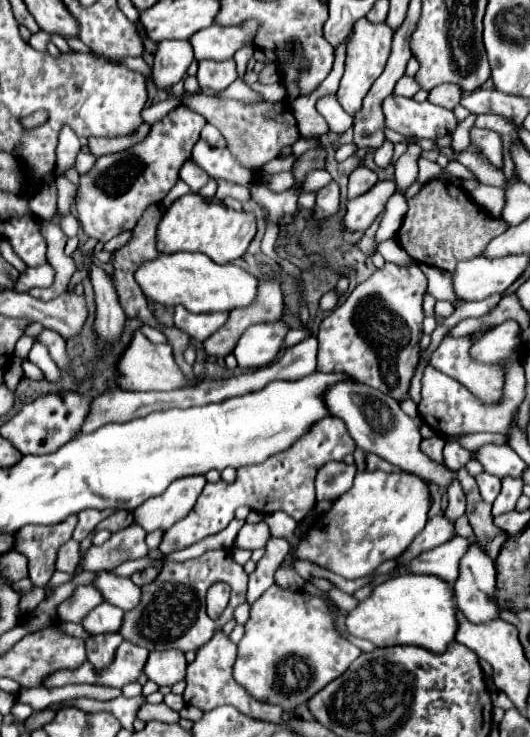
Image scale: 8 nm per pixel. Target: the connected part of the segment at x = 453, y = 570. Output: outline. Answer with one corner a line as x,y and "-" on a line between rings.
454,537
436,549
420,553
420,557
414,557
410,563
406,563
406,567
410,573
434,575
440,577
442,581
454,583
458,577
458,561
466,553
468,545
470,545
468,539

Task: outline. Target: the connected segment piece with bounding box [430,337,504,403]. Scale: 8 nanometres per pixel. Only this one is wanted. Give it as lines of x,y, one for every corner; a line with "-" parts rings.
444,337
430,357
430,365
468,387
484,403
500,399
504,371
500,365
480,365
470,359
470,337

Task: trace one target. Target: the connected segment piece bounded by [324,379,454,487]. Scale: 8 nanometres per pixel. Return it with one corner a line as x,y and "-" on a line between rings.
348,379
348,381
338,381
336,385
328,387
324,391
324,403
328,405
328,411
332,417
338,417
346,423
350,437
356,441
356,445
364,453
376,453
378,457
400,467
402,471
414,473
414,475
418,475
430,483
438,483
442,487
446,487
454,479
454,473
448,467
430,461
420,451
422,419
420,417
410,419
400,409
400,403
396,399
392,399
392,397
388,397
388,395
380,393
378,389
372,389
364,383

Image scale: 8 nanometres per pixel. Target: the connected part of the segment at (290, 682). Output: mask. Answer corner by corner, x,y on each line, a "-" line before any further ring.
278,585
266,589
258,601
250,607
250,619
244,625
246,633
238,643
238,657
234,663
234,679
254,697
256,701
280,705
284,711
306,705
310,697
314,697
320,689
324,689
330,681
340,677
350,663
360,655
360,649
354,647
348,639
340,637
334,629
330,607
316,595
302,591
288,591

